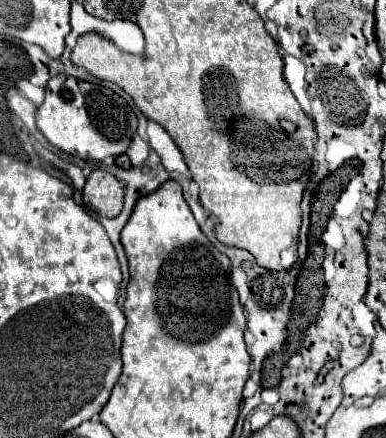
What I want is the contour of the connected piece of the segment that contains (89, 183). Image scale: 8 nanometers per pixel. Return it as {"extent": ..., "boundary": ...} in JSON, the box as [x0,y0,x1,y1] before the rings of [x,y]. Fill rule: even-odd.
{"extent":[84,169,124,217],"boundary":[[[94,169],[84,185],[84,205],[102,217],[114,217],[124,205],[124,187],[102,169]]]}

